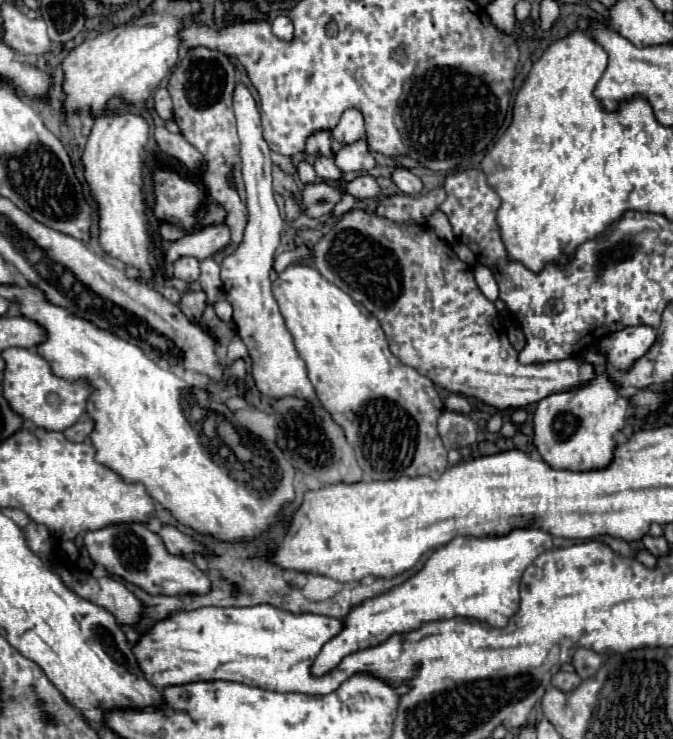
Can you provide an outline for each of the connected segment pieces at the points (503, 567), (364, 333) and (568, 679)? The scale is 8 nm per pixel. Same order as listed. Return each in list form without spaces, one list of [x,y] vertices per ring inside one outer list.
[[[513,528],[503,536],[457,536],[449,544],[437,548],[425,566],[407,582],[395,586],[371,602],[363,602],[359,610],[343,620],[343,634],[337,634],[323,646],[315,660],[315,674],[335,668],[347,654],[377,646],[391,634],[419,628],[425,622],[447,618],[475,618],[489,626],[503,628],[519,608],[519,582],[523,570],[543,552],[551,550],[551,534],[541,528]]]
[[[291,264],[277,276],[273,286],[275,300],[295,340],[295,348],[307,364],[309,380],[313,382],[323,408],[343,428],[365,480],[393,480],[401,476],[439,478],[449,464],[447,448],[437,434],[437,418],[443,412],[443,402],[435,384],[393,356],[377,318],[363,304],[327,282],[313,266]]]
[[[557,672],[553,678],[551,678],[551,684],[563,692],[569,692],[573,688],[577,688],[581,684],[581,678],[579,674],[575,672]]]

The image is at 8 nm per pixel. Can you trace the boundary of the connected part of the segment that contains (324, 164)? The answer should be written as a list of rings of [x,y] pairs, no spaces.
[[[315,158],[315,172],[325,182],[341,182],[343,170],[331,158]]]

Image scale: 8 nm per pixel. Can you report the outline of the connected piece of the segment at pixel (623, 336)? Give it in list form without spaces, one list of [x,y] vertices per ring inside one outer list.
[[[631,326],[603,338],[599,342],[599,348],[607,354],[609,364],[615,366],[615,370],[627,372],[641,356],[647,354],[655,340],[657,334],[651,326]]]

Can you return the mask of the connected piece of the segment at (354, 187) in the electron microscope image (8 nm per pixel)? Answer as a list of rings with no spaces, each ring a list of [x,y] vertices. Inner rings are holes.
[[[359,176],[353,182],[345,184],[345,192],[353,194],[359,200],[367,200],[367,198],[377,198],[381,194],[381,188],[373,176]]]

